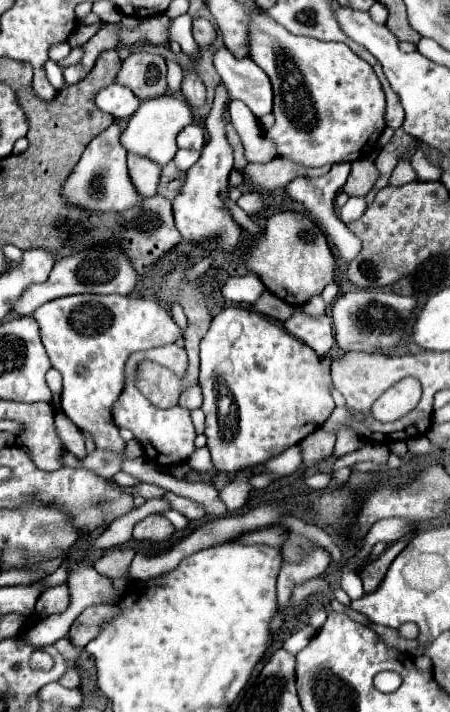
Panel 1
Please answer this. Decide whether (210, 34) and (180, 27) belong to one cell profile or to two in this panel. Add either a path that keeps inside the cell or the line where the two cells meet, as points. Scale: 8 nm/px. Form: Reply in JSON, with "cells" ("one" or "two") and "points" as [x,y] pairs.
{"cells":"two","points":[[194,19],[192,21],[192,33],[194,39],[197,41],[197,44],[200,46],[200,49]]}

